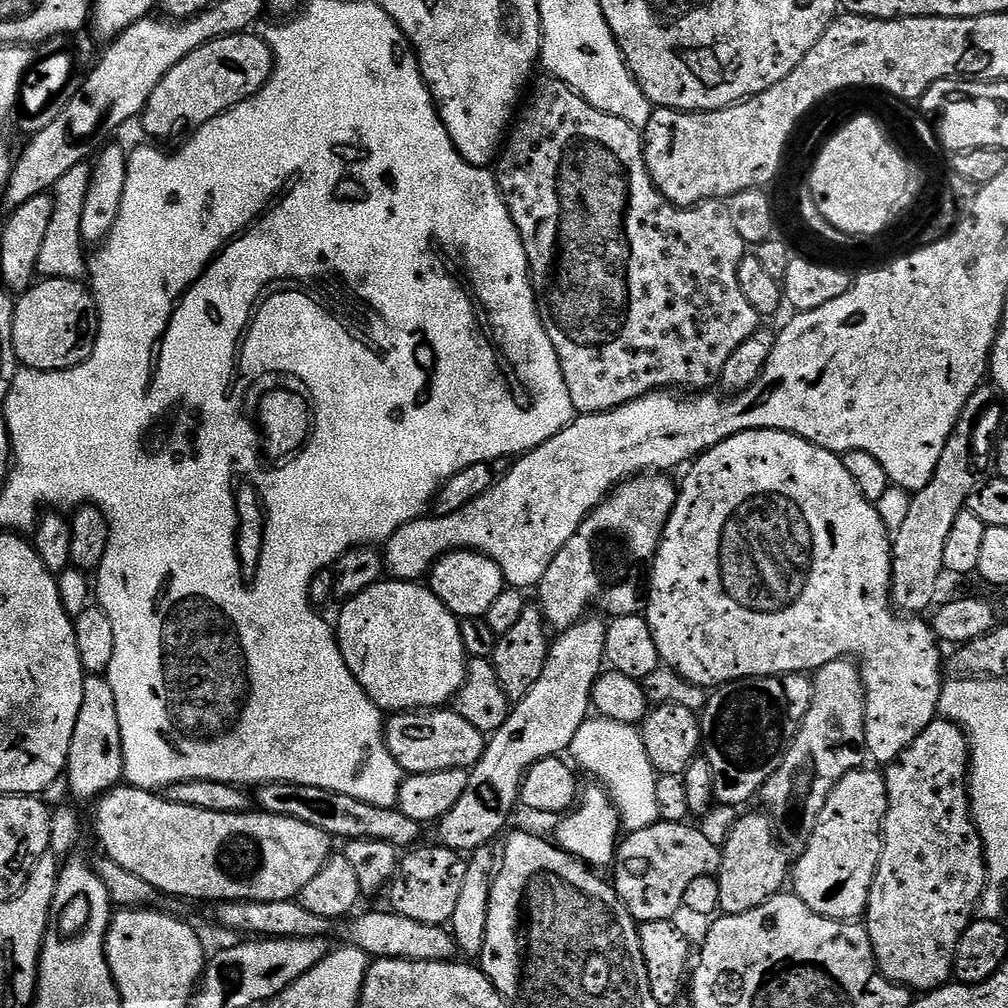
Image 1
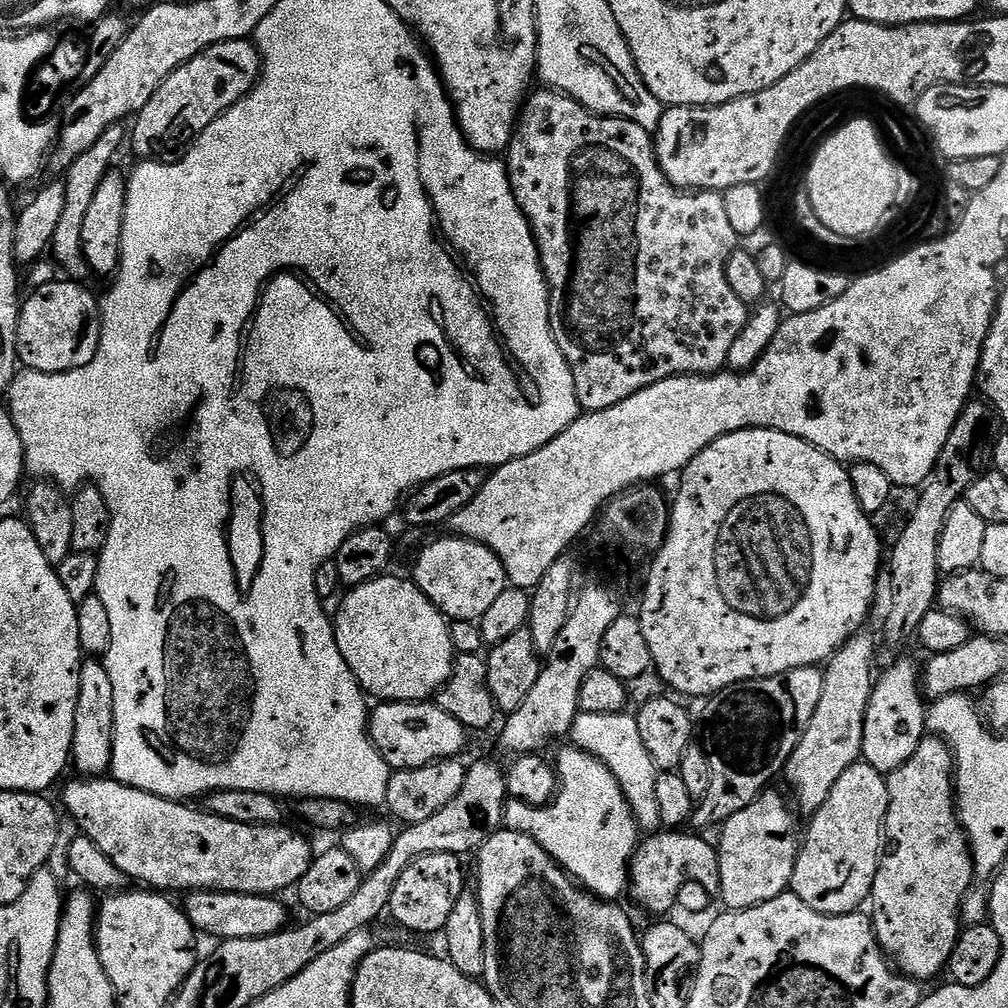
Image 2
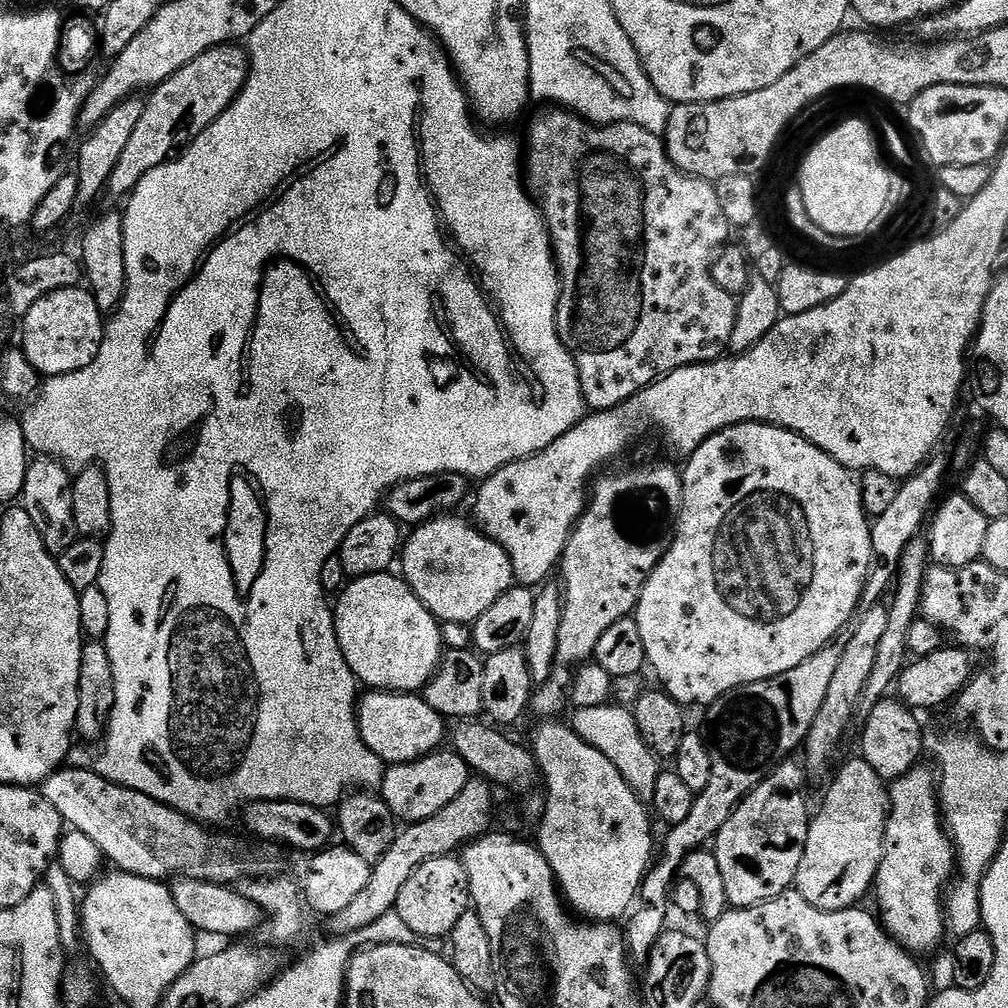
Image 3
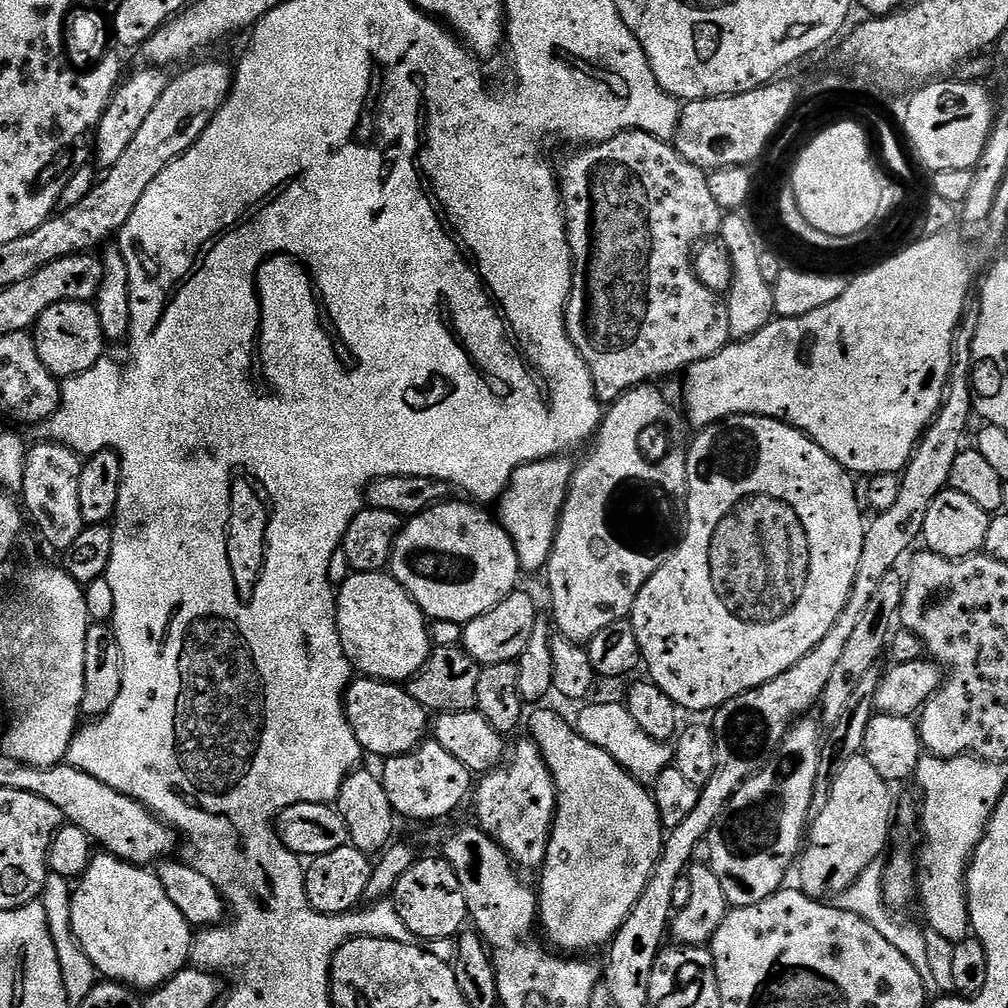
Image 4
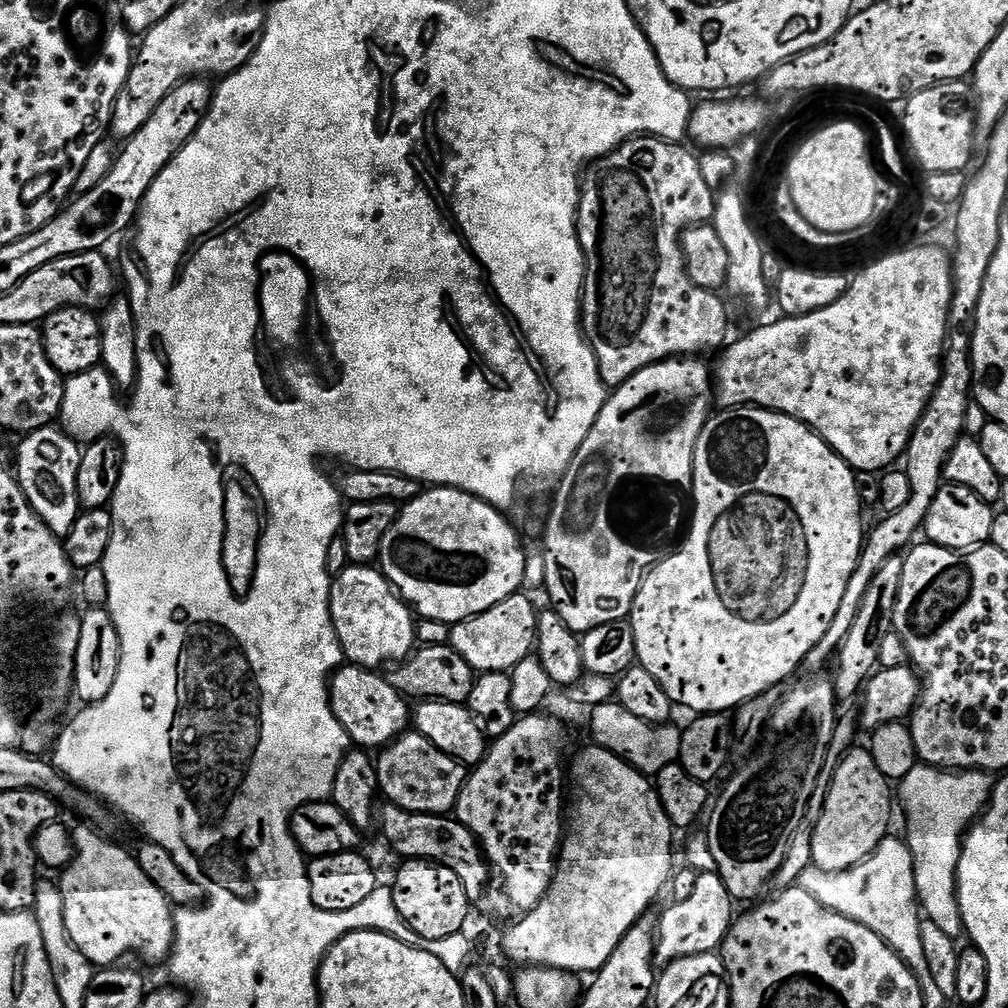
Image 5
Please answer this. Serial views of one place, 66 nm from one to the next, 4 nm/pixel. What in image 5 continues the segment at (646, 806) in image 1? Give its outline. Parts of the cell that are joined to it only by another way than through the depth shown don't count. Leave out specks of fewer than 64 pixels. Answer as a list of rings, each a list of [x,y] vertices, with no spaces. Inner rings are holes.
[[[618,702],[591,709],[590,716],[592,716],[592,736],[596,739],[593,740],[595,747],[610,750],[649,778],[655,778],[666,766],[675,764],[680,759],[681,729],[672,728],[671,723],[642,722],[642,718],[630,714],[630,710],[626,710]]]

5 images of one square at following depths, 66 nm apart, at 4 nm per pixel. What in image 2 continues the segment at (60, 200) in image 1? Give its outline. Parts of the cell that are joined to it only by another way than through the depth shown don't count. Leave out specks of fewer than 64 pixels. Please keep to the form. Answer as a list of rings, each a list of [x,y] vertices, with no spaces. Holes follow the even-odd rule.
[[[123,123],[110,126],[110,130],[106,130],[106,134],[102,134],[102,138],[98,138],[98,142],[90,146],[90,150],[78,154],[78,158],[74,158],[67,172],[63,173],[62,183],[66,190],[66,202],[62,205],[62,218],[54,229],[50,256],[57,269],[69,280],[84,282],[87,281],[86,278],[89,279],[88,263],[82,254],[82,218],[86,218],[86,210],[94,198],[94,193],[98,191],[98,182],[102,182],[102,178],[113,171],[112,159],[115,158],[116,151],[123,144],[125,147],[126,128],[124,127]]]

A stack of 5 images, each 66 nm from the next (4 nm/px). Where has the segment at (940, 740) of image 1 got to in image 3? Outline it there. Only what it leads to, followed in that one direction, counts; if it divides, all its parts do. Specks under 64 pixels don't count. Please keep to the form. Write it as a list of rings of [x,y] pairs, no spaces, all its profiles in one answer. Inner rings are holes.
[[[923,766],[912,768],[897,780],[891,781],[888,788],[888,821],[884,827],[884,845],[878,874],[874,885],[876,904],[880,907],[878,919],[884,925],[884,931],[909,954],[920,952],[935,953],[941,947],[940,939],[945,939],[944,901],[946,889],[956,872],[956,850],[952,846],[952,837],[942,823],[938,784],[934,772]]]

